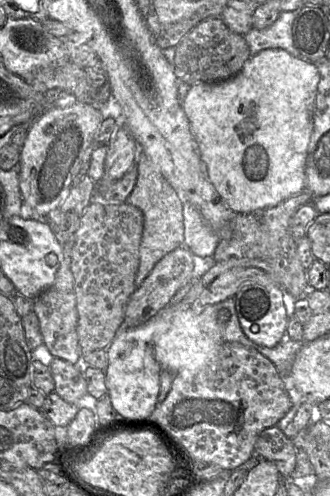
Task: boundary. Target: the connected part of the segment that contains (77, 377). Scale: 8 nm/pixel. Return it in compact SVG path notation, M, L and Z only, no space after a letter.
M54 358L49 366L55 383L54 392L74 405L88 393L83 367L83 364L73 365L59 358Z

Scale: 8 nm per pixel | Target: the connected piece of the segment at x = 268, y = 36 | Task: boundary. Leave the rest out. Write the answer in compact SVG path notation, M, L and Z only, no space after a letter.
M282 11L277 20L265 29L252 28L244 35L251 56L266 49L283 49L296 58L305 59L297 50L293 40L293 22L296 11Z

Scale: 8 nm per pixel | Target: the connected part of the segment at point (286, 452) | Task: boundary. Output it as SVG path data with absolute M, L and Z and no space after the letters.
M276 425L263 430L256 439L254 454L277 467L281 479L290 478L296 468L296 447Z

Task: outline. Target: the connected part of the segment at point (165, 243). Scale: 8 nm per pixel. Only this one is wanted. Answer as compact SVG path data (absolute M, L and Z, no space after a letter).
M137 142L134 162L137 164L138 176L135 187L126 202L139 208L144 216L143 235L139 251L140 263L135 278L135 286L138 288L166 254L184 246L184 222L183 204L177 193Z

